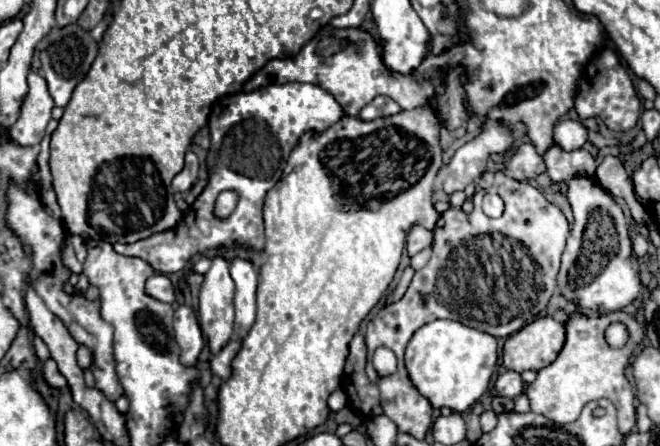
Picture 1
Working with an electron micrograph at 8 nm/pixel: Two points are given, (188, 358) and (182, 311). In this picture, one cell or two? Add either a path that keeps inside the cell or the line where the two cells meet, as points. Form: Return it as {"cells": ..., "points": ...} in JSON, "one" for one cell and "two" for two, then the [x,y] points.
{"cells":"one","points":[[194,351],[188,334]]}

